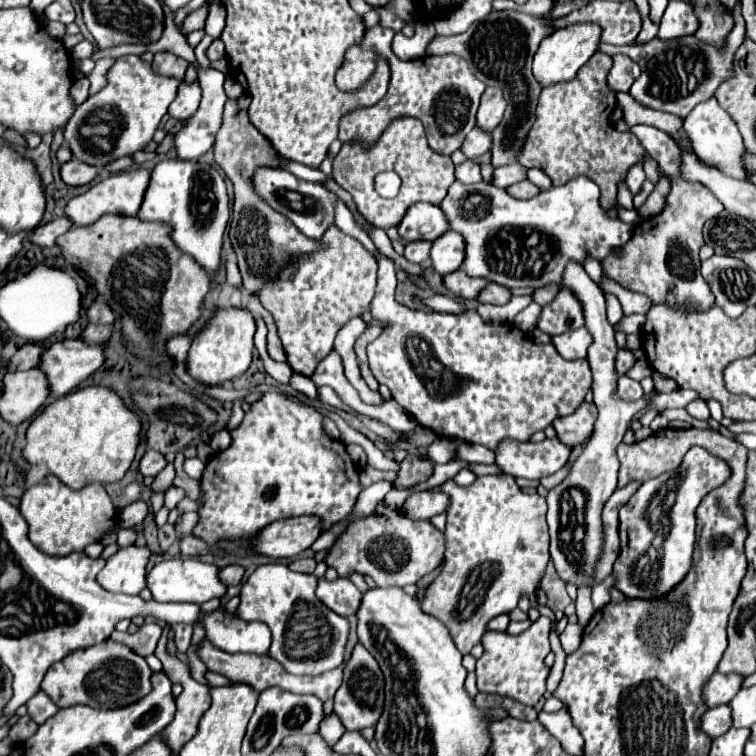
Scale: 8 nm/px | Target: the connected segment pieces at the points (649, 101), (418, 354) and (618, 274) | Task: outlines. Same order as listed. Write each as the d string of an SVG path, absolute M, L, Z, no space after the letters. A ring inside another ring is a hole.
M739 4L733 12L735 12L733 14L735 28L731 30L731 34L727 38L727 46L723 50L715 50L713 46L699 42L695 36L679 38L675 42L659 42L659 38L653 38L647 44L635 44L635 46L601 44L599 50L605 54L627 52L627 56L641 66L641 76L631 86L631 96L639 104L653 108L653 110L659 110L659 112L669 112L669 114L675 114L679 118L685 118L693 110L695 104L711 98L715 94L715 90L719 88L719 84L725 82L727 78L731 78L733 54L745 38L745 22L743 22ZM653 84L659 86L659 94L651 92Z
M379 254L375 298L371 302L373 318L387 320L391 326L367 346L369 366L379 384L385 384L393 398L421 426L471 444L483 444L491 450L501 438L529 440L533 432L545 430L559 416L569 416L579 408L579 400L591 390L591 368L587 360L565 360L553 344L535 344L513 324L487 324L475 310L465 314L415 312L395 302L397 286L393 262Z
M631 126L631 132L639 138L647 154L657 162L661 176L671 180L671 190L665 198L665 208L661 214L643 220L635 228L631 240L619 246L611 258L601 262L603 274L621 284L625 290L649 296L653 302L667 300L691 306L693 310L707 310L707 306L715 304L715 298L699 272L699 248L705 244L701 230L709 218L723 210L723 206L719 206L719 200L715 194L711 194L711 190L707 190L707 186L689 182L681 176L681 150L675 146L671 136L653 126Z

